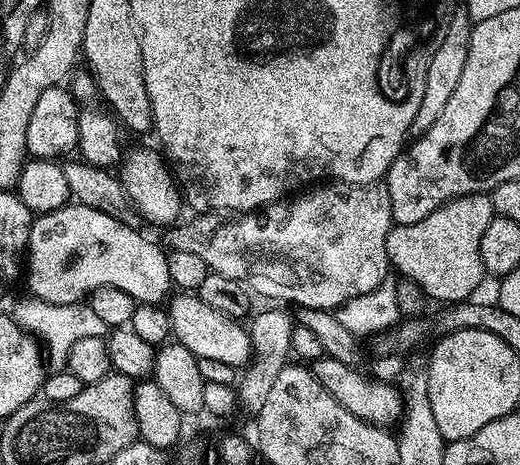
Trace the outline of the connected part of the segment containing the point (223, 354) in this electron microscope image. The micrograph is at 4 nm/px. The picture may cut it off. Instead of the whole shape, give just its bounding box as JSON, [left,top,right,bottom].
[166,291,251,367]

